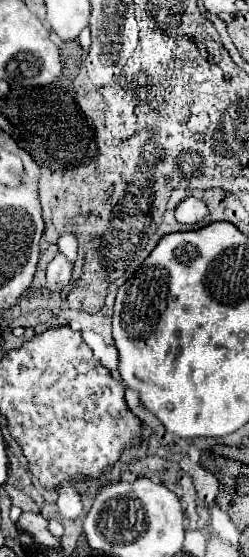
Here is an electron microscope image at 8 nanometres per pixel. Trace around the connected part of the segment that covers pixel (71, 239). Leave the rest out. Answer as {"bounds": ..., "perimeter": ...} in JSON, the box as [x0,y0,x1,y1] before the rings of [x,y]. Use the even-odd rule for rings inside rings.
{"bounds":[58,234,78,262],"perimeter":[[[64,234],[64,236],[60,236],[58,246],[60,246],[60,252],[62,252],[70,262],[76,260],[76,254],[78,254],[78,240],[76,240],[74,234]]]}

